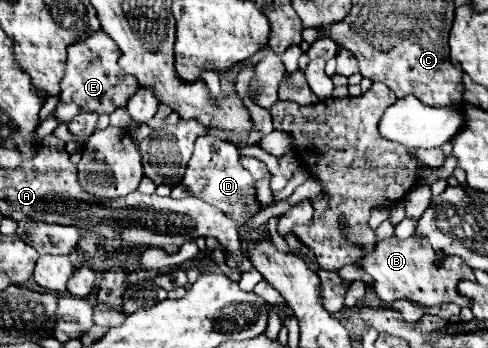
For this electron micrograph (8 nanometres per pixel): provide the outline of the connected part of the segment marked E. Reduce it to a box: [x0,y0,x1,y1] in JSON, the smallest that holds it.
[55,30,139,122]

